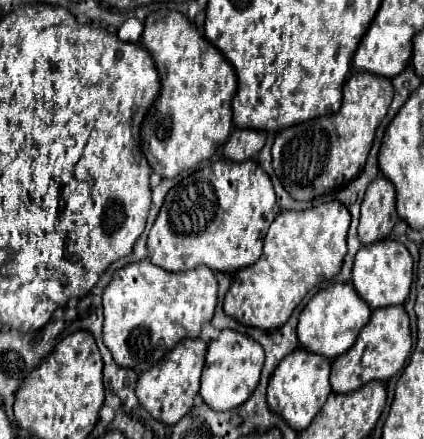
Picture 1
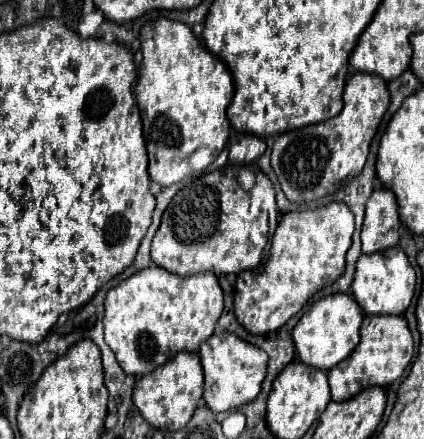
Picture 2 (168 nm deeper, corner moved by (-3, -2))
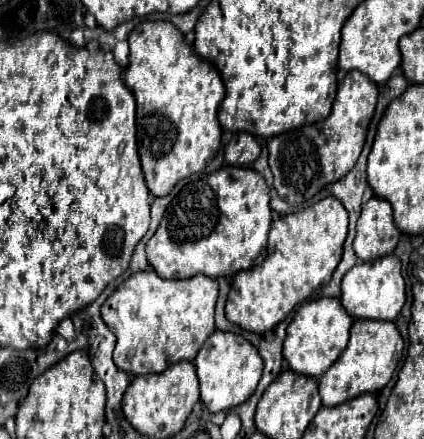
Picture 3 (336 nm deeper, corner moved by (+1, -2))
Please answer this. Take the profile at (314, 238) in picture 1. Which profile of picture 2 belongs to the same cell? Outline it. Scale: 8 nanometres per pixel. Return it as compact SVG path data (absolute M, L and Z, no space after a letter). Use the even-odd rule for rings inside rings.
M331 202L323 208L289 212L271 238L271 248L259 268L241 272L235 284L235 318L253 334L279 330L305 302L323 286L333 284L345 268L345 254L353 236L353 214L343 202Z

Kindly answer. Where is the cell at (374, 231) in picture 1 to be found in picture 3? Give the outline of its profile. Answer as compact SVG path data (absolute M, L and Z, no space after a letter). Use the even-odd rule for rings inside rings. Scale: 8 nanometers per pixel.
M375 196L361 208L353 250L357 258L363 262L387 256L395 250L399 234L401 232L393 222L391 204Z

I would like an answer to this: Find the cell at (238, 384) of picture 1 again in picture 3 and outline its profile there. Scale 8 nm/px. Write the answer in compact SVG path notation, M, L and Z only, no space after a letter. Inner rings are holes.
M215 330L199 350L195 358L195 368L197 368L197 378L199 378L199 392L201 392L201 402L211 410L211 412L223 412L233 406L243 404L257 388L257 382L263 372L263 360L259 352L255 352L253 344L247 342L243 336L233 334L233 332L221 332Z

